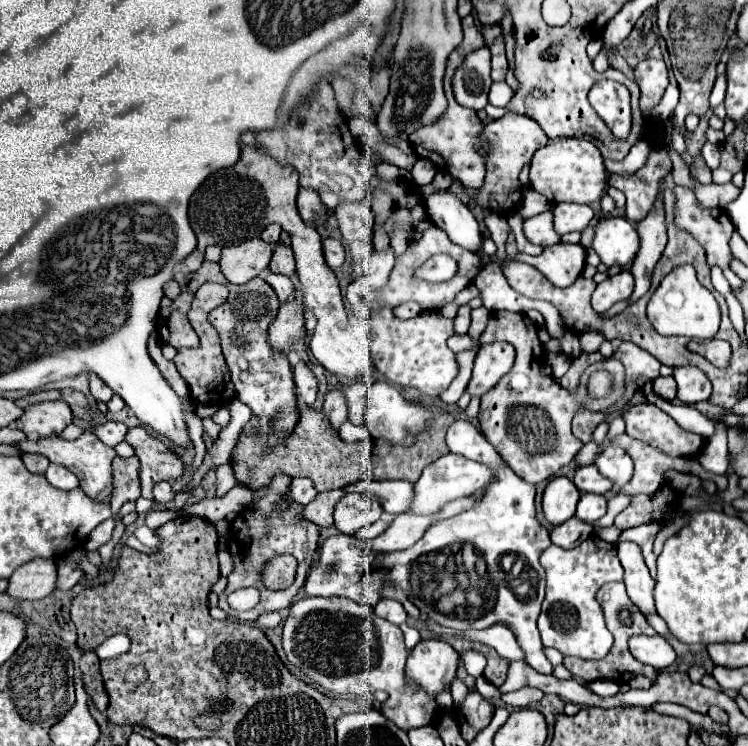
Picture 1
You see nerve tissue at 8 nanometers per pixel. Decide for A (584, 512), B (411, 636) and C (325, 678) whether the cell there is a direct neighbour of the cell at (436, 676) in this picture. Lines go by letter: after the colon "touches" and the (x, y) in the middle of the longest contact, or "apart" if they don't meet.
A: apart
B: touches (414, 646)
C: touches (414, 683)

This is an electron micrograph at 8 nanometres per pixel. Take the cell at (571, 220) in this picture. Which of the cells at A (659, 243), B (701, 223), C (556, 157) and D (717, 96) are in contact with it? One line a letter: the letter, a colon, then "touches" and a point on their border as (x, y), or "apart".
A: apart
B: apart
C: touches (572, 202)
D: apart

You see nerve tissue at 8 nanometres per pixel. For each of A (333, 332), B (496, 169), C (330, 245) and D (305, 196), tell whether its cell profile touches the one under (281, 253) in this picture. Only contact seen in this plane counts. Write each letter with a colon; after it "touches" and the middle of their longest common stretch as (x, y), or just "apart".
A: touches (294, 258)
B: apart
C: apart
D: apart

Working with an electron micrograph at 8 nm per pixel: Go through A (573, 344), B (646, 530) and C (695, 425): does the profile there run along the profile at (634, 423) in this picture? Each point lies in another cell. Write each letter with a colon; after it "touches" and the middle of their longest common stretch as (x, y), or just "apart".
A: apart
B: apart
C: touches (675, 420)

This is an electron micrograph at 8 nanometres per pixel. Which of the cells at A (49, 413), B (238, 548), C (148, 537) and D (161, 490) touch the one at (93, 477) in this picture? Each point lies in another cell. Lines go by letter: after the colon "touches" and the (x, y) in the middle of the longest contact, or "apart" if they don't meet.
A: touches (40, 437)
B: apart
C: apart
D: apart

